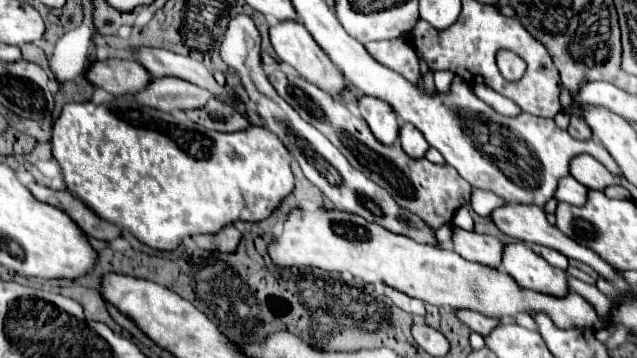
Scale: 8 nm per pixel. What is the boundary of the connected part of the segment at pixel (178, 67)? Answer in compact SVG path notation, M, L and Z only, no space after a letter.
M147 47L133 53L133 57L141 61L143 67L149 69L149 73L153 73L153 77L179 77L209 89L217 97L223 97L223 99L229 97L227 87L221 87L213 79L213 75L205 69L205 65L201 65L191 57L183 57L165 49L147 49Z

